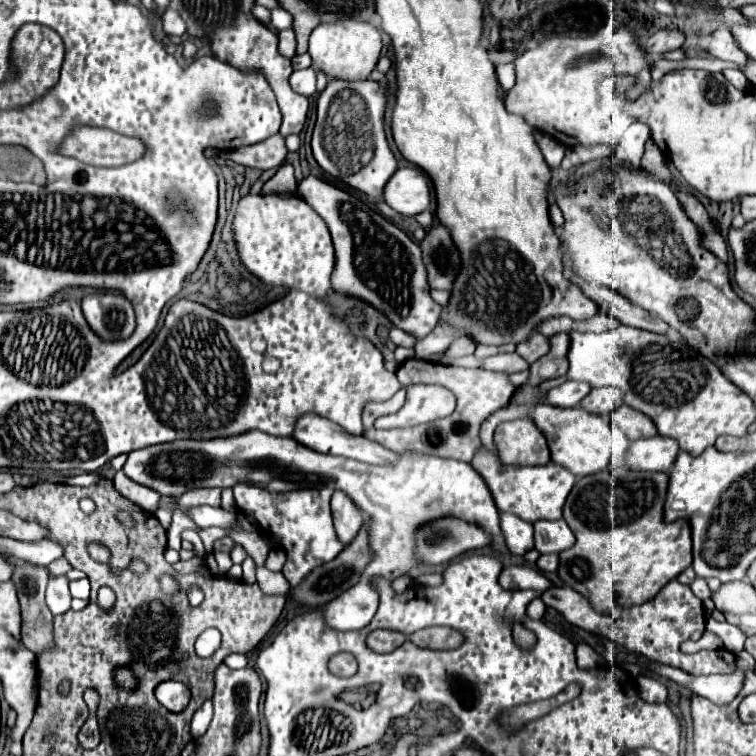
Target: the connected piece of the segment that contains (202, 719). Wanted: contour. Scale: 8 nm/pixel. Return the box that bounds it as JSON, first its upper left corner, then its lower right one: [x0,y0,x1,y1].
[192,699,212,737]

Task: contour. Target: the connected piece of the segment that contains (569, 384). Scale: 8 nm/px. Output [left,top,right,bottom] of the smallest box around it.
[546,381,590,407]

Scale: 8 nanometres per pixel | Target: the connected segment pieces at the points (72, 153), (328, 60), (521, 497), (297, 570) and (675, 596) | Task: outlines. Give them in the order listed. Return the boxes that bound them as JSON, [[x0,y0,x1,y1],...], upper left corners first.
[[62,127,142,167],[308,21,382,81],[470,447,580,523],[232,483,344,587],[542,579,736,675]]

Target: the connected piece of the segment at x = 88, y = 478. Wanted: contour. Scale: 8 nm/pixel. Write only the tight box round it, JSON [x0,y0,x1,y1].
[65,473,102,486]

